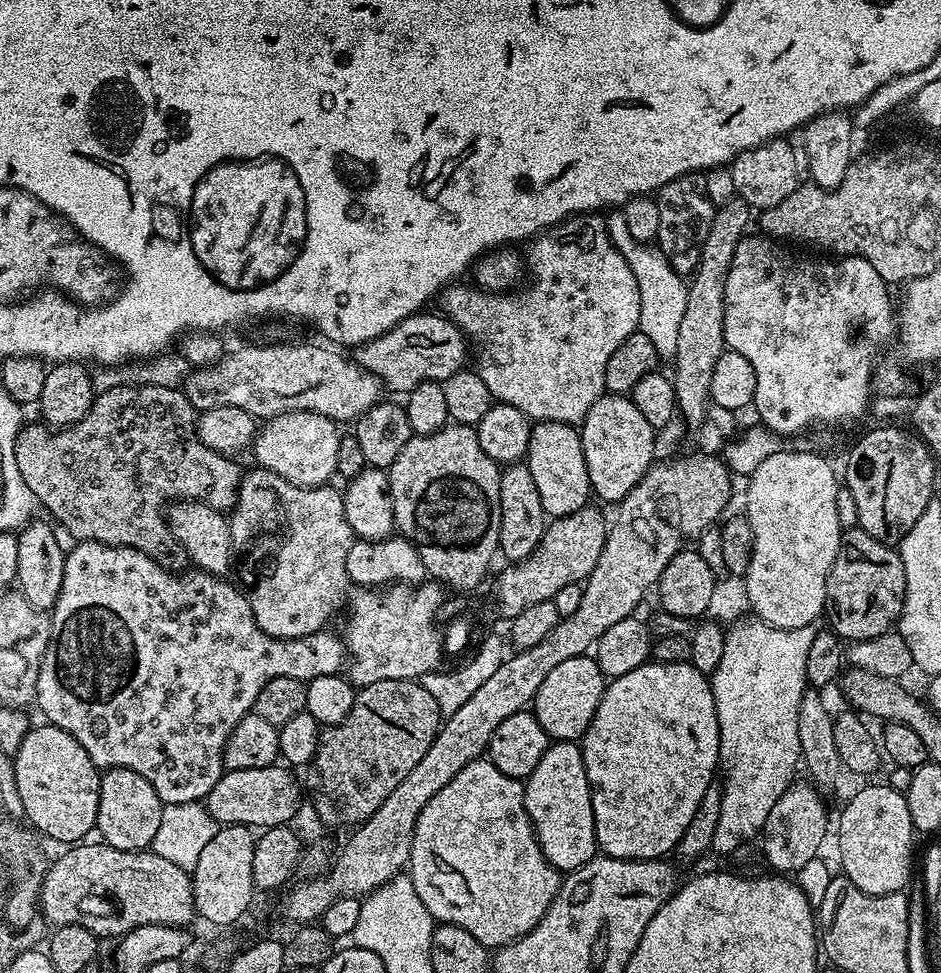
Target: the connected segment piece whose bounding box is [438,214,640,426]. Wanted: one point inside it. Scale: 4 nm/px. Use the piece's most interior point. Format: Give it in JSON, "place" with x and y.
{"place":[544,351]}

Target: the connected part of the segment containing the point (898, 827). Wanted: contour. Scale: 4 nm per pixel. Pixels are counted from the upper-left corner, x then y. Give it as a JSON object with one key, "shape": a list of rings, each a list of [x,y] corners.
{"shape":[[[869,783],[858,794],[850,798],[843,805],[844,813],[840,816],[840,864],[843,875],[858,886],[866,894],[881,896],[882,894],[894,894],[904,892],[913,879],[912,873],[912,836],[914,829],[910,822],[910,806],[907,795],[894,790],[888,783]]]}

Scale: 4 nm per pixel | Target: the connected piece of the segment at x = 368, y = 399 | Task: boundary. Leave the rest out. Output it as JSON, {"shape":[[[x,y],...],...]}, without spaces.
{"shape":[[[252,344],[249,348],[238,349],[236,356],[225,354],[219,363],[196,372],[196,388],[186,392],[188,401],[198,410],[232,406],[248,411],[255,418],[271,418],[284,412],[313,412],[337,422],[355,421],[363,412],[381,403],[382,381],[374,373],[365,372],[355,359],[348,357],[347,360],[340,353],[343,351],[320,344]]]}

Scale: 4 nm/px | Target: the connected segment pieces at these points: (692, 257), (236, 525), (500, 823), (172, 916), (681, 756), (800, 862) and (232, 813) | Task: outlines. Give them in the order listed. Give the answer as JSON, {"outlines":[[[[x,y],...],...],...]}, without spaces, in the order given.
{"outlines":[[[[689,172],[687,176],[674,178],[662,185],[654,199],[658,206],[660,227],[655,243],[677,274],[685,278],[691,277],[700,265],[700,248],[706,242],[706,234],[710,234],[710,226],[717,210],[717,205],[712,204],[706,194],[704,177],[701,173]]],[[[256,466],[253,469],[253,472],[243,473],[240,491],[236,493],[236,506],[228,516],[228,529],[234,564],[237,569],[240,567],[239,583],[246,589],[248,604],[261,630],[280,640],[309,636],[321,631],[327,625],[324,623],[348,600],[352,617],[342,631],[342,639],[348,659],[346,676],[357,689],[374,682],[420,680],[427,672],[437,671],[442,657],[442,636],[438,630],[436,633],[437,614],[446,597],[445,589],[436,582],[421,582],[415,587],[393,582],[383,591],[368,586],[354,587],[346,570],[346,554],[354,537],[350,522],[346,522],[343,495],[335,492],[332,486],[311,490],[297,488],[266,468]]],[[[487,758],[470,762],[462,770],[458,770],[458,774],[454,774],[454,778],[450,778],[450,782],[446,782],[446,786],[442,786],[442,790],[438,790],[438,794],[434,794],[434,798],[430,798],[430,802],[426,802],[426,806],[422,806],[422,814],[418,814],[418,822],[414,826],[410,875],[414,882],[414,890],[418,890],[418,898],[422,898],[422,906],[426,906],[426,910],[430,910],[433,921],[462,926],[462,930],[474,934],[474,938],[478,938],[478,942],[482,942],[484,947],[489,950],[503,948],[505,944],[514,942],[530,930],[534,930],[534,926],[538,926],[542,914],[546,914],[550,902],[554,902],[562,879],[562,874],[550,863],[546,854],[542,854],[542,850],[538,846],[536,832],[526,814],[523,783],[510,774],[502,774],[502,770],[498,770],[498,766],[494,766],[492,761]]],[[[82,842],[64,850],[64,854],[58,857],[45,871],[44,880],[38,895],[38,906],[41,915],[54,926],[78,925],[85,927],[97,938],[112,936],[119,938],[127,932],[133,932],[135,928],[157,924],[158,926],[170,926],[171,928],[184,928],[191,920],[197,919],[194,906],[194,890],[192,889],[192,877],[180,866],[174,866],[174,862],[166,858],[158,858],[151,850],[143,852],[131,852],[130,850],[118,850],[114,846],[103,842],[88,844]]],[[[649,662],[638,666],[638,670],[630,670],[630,674],[622,674],[607,681],[602,702],[598,702],[598,710],[594,710],[594,718],[585,730],[580,744],[580,753],[586,766],[586,778],[592,791],[592,809],[594,810],[594,830],[599,851],[606,856],[619,860],[659,860],[667,857],[675,849],[677,842],[686,834],[686,826],[694,818],[694,810],[698,810],[698,802],[702,802],[702,794],[713,787],[712,771],[717,771],[720,764],[720,731],[718,730],[718,714],[714,706],[714,694],[709,677],[699,672],[691,662],[664,664]]],[[[793,783],[774,802],[770,814],[766,817],[762,841],[764,856],[768,859],[769,869],[780,874],[796,874],[810,859],[814,859],[824,844],[824,835],[828,832],[828,812],[824,809],[825,797],[811,783]]],[[[280,764],[251,770],[227,771],[204,799],[207,812],[219,825],[242,824],[256,830],[283,827],[292,822],[302,796],[291,769]]]]}

